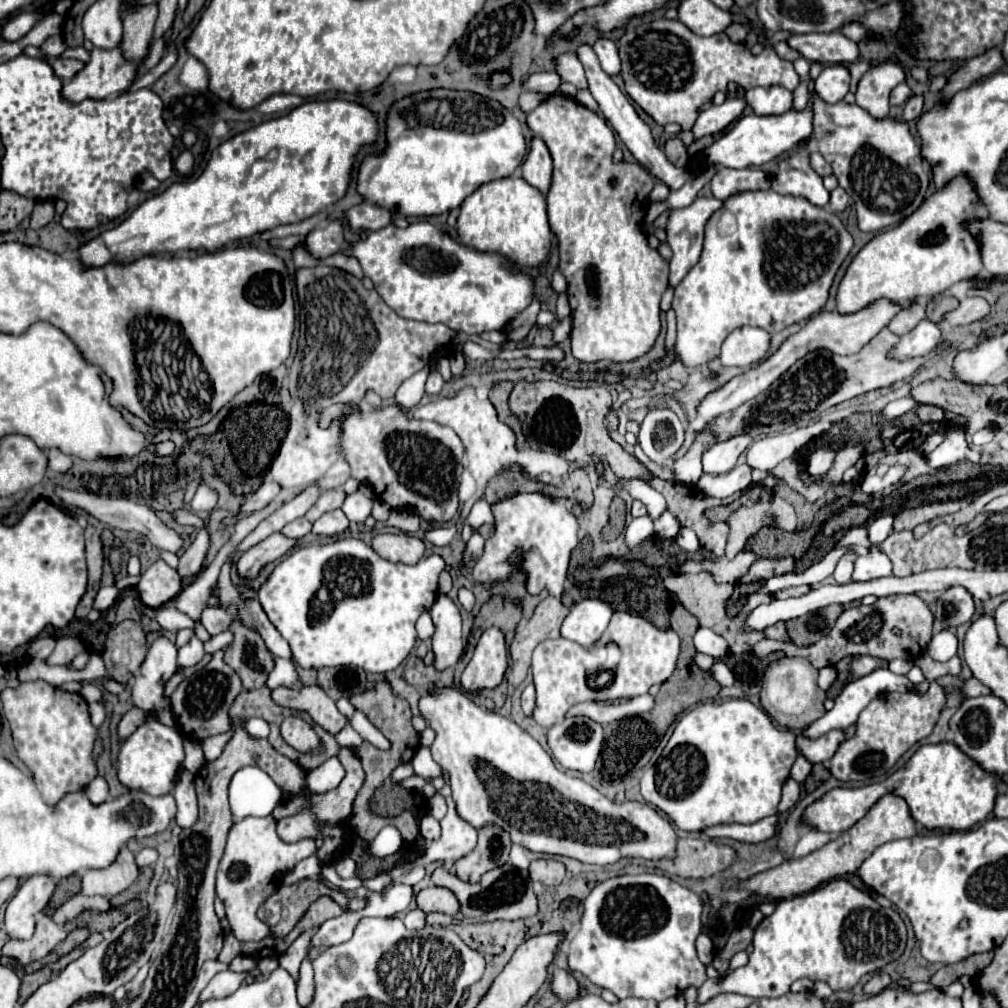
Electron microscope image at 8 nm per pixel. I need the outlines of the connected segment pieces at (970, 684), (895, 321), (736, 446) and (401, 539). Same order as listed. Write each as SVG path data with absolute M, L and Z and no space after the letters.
M972 678L972 680L968 680L968 682L964 682L964 694L970 698L970 696L986 696L986 694L990 694L990 690L984 686L984 684L980 684L976 678Z
M912 304L912 306L900 310L900 312L892 318L892 322L888 324L888 328L890 328L894 334L904 336L906 332L914 330L916 324L918 324L922 318L926 318L924 306L922 306L922 304Z
M732 436L730 440L724 440L716 444L712 450L708 450L702 456L702 466L706 474L724 474L730 472L736 466L738 456L748 448L752 442L752 436Z
M376 534L372 540L372 548L390 562L416 564L424 558L424 542L412 534Z

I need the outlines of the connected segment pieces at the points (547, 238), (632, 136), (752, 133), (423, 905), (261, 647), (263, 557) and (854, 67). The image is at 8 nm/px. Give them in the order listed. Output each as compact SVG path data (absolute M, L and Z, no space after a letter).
M500 178L488 184L482 184L460 206L458 236L462 244L478 252L498 252L500 256L506 256L506 260L514 260L518 268L538 268L548 258L552 248L552 234L550 234L548 218L546 218L546 200L524 178Z
M580 46L580 48L578 48L578 58L580 58L580 62L584 64L584 70L586 70L590 94L596 98L596 102L600 104L600 110L602 110L606 122L608 122L610 128L618 134L618 138L626 144L626 148L630 150L630 154L632 154L652 176L660 178L670 190L680 188L680 186L688 180L688 172L682 170L682 168L676 168L674 164L668 162L666 154L656 146L656 142L654 142L654 138L652 138L652 132L650 132L650 126L638 116L638 112L636 112L636 108L632 106L632 102L622 94L622 90L614 84L614 80L612 80L610 76L606 76L606 72L602 72L594 50L592 50L590 46Z
M808 100L808 106L804 110L790 110L780 116L742 116L734 126L730 126L708 150L706 158L708 162L714 162L718 166L726 168L750 168L750 166L762 166L786 152L794 152L798 146L806 144L814 136L814 110L812 100Z
M428 886L424 890L420 890L416 894L416 904L424 914L432 914L432 912L444 912L454 916L458 912L458 900L456 896L446 890L446 888L436 888L436 886Z
M232 622L230 632L234 634L234 640L224 650L224 662L240 674L246 690L262 688L274 668L272 652L266 648L262 636L250 626Z
M276 532L272 536L268 536L266 540L258 542L256 546L252 546L248 552L244 552L238 560L238 574L244 580L252 580L258 570L268 564L274 562L278 558L282 558L286 552L290 552L296 546L298 540L282 536L282 532Z
M858 60L858 62L852 62L852 64L846 64L850 76L852 76L852 82L850 82L850 92L854 92L854 88L858 88L858 80L864 76L864 72L870 68L868 62L864 60Z

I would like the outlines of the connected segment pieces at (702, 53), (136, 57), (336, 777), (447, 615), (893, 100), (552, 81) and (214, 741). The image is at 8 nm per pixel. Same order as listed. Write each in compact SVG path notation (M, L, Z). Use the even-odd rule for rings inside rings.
M662 18L662 20L644 22L644 24L626 28L626 34L618 42L618 52L622 58L622 78L624 78L628 96L646 114L650 114L656 124L660 126L680 124L682 130L690 130L700 114L700 108L712 102L718 90L726 90L730 82L736 82L744 90L750 90L756 86L774 86L774 84L780 84L788 90L796 90L800 84L800 76L796 74L792 62L778 58L772 46L766 46L760 54L752 54L744 44L734 44L724 32L704 38L690 32L690 28L686 28L680 20Z
M156 4L130 10L124 16L124 56L128 60L140 62L148 54L148 44L152 40L156 16L158 16Z
M330 758L326 760L320 768L312 770L306 778L306 788L310 792L328 792L330 788L336 788L342 782L342 776L346 774L346 770L342 768L338 758Z
M438 594L434 606L430 608L430 616L436 626L436 632L432 636L436 668L444 670L448 666L454 666L464 650L462 618L456 604L446 594Z
M900 82L900 84L892 90L892 94L890 94L890 104L892 104L892 106L900 106L900 104L904 104L910 96L914 96L912 88L910 88L906 82Z
M540 72L540 74L532 74L524 86L532 92L546 92L546 94L554 94L558 90L558 86L562 84L562 78L556 72Z
M230 730L230 732L224 732L224 734L218 734L218 736L206 738L206 740L202 742L206 760L208 760L208 762L210 762L210 760L216 760L216 758L222 754L222 750L224 750L224 746L226 746L226 742L228 742L230 738L232 738L232 730Z

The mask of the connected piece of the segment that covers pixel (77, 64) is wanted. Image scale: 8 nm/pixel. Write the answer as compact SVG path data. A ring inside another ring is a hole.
M56 58L52 62L52 68L54 72L64 80L64 82L70 82L86 64L82 60L68 60L68 58Z

